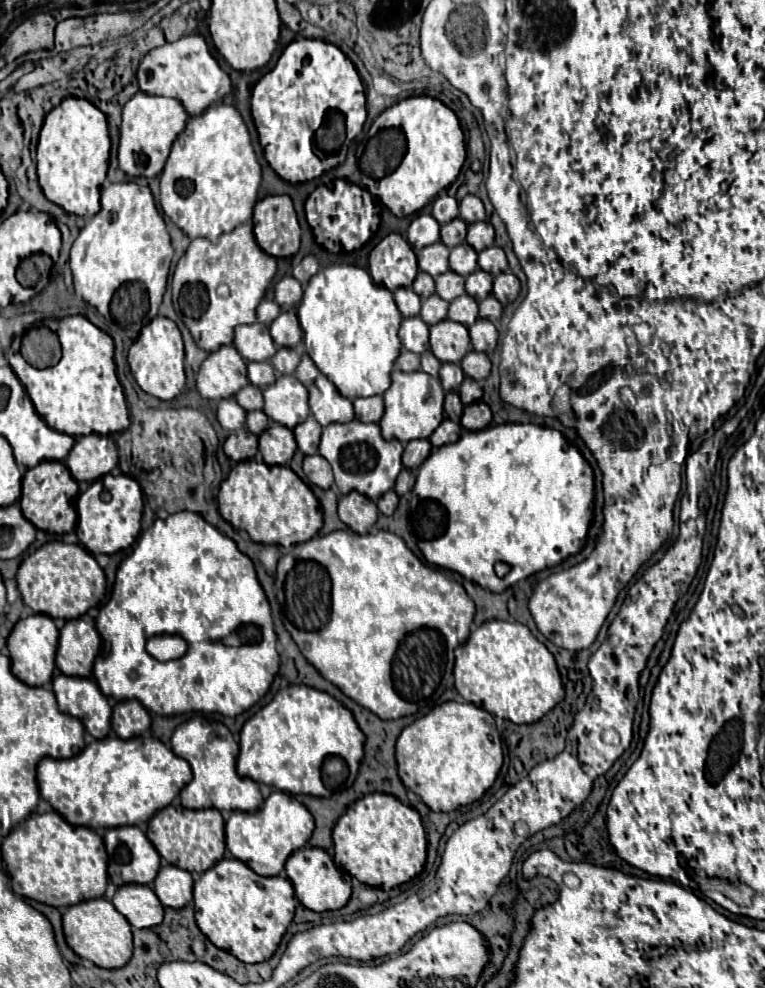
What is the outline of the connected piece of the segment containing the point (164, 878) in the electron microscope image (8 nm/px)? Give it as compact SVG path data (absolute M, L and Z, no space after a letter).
M163 863L153 881L153 891L165 907L181 909L193 901L193 877L181 867Z

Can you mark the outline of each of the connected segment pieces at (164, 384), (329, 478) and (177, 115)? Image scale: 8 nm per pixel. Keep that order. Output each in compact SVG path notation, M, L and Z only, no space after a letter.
M155 317L149 325L143 327L137 341L129 349L129 367L137 385L159 399L173 399L185 387L185 351L177 325L167 317Z
M307 455L303 459L303 473L307 475L307 479L315 485L319 485L321 489L329 489L333 485L333 473L331 473L331 465L327 463L325 457L317 455Z
M139 91L123 109L123 121L121 121L121 141L119 141L119 167L131 175L131 177L157 177L163 167L165 167L165 161L169 157L169 151L171 151L171 145L175 141L175 137L185 129L185 121L189 119L187 111L183 109L181 101L179 99L171 99L171 97L153 97L153 95L147 95L143 91Z

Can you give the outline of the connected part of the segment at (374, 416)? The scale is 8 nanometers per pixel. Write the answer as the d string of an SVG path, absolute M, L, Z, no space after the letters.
M373 395L367 399L355 399L355 417L363 423L375 423L383 417L383 397Z

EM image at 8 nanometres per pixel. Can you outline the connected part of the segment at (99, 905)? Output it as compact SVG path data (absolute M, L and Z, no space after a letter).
M99 897L99 899L89 899L81 901L77 905L71 905L63 913L63 931L67 945L83 959L93 961L99 967L105 969L115 969L123 967L133 953L133 935L131 935L131 925L129 921L113 907L111 901Z

